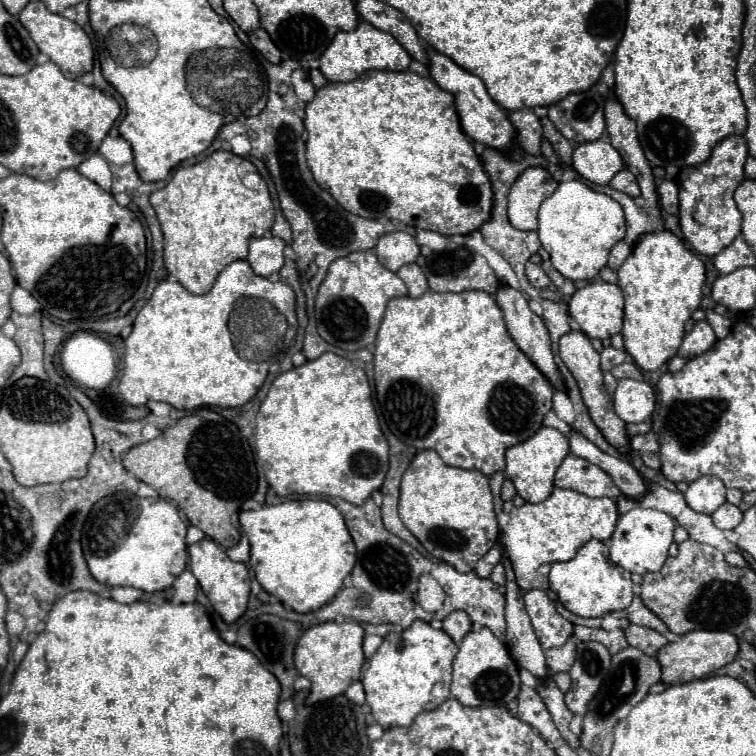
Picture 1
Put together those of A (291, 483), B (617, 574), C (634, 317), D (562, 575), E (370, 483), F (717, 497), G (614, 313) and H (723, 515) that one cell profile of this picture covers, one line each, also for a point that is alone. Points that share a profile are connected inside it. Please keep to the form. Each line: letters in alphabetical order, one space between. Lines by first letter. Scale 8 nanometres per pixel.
A E
B D
C
F
G
H

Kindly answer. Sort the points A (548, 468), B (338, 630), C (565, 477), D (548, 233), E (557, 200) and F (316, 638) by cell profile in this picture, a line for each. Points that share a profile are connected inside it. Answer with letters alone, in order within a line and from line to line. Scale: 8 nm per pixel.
A
B F
C
D E

